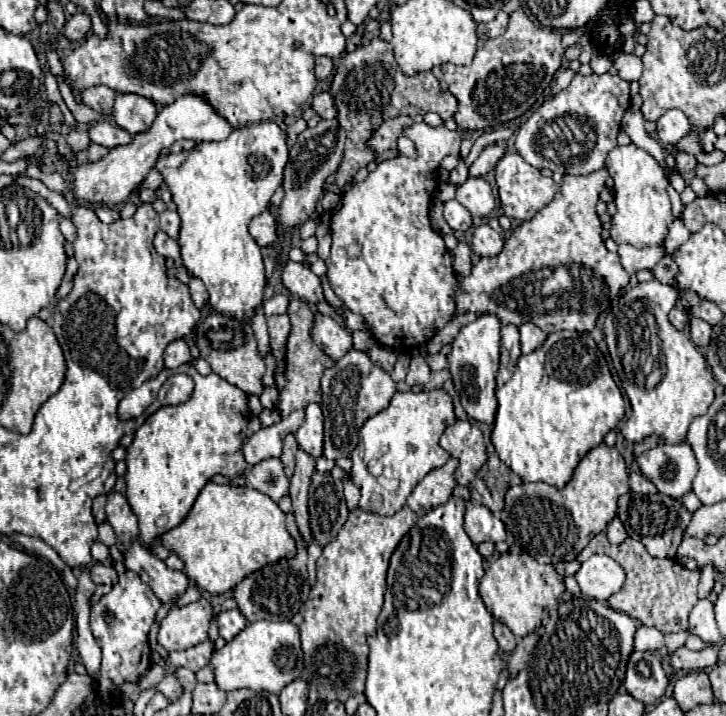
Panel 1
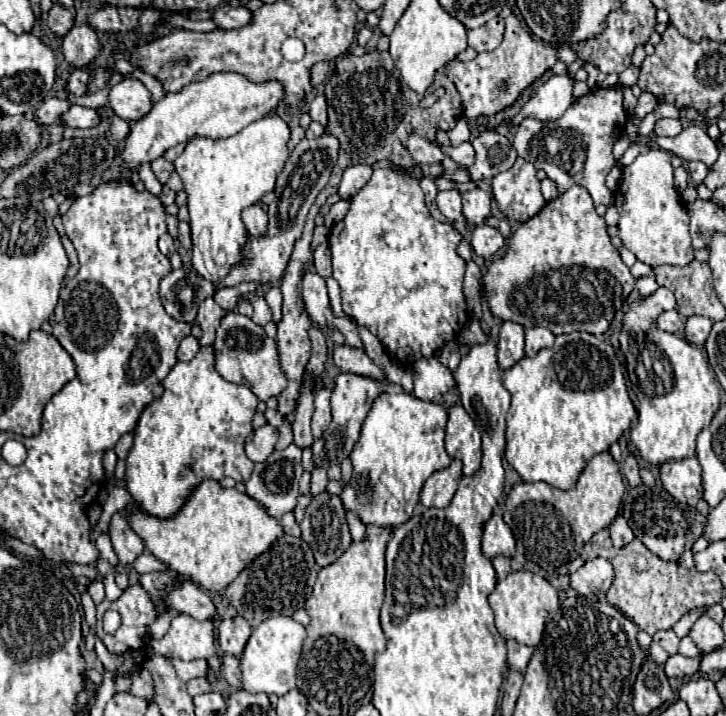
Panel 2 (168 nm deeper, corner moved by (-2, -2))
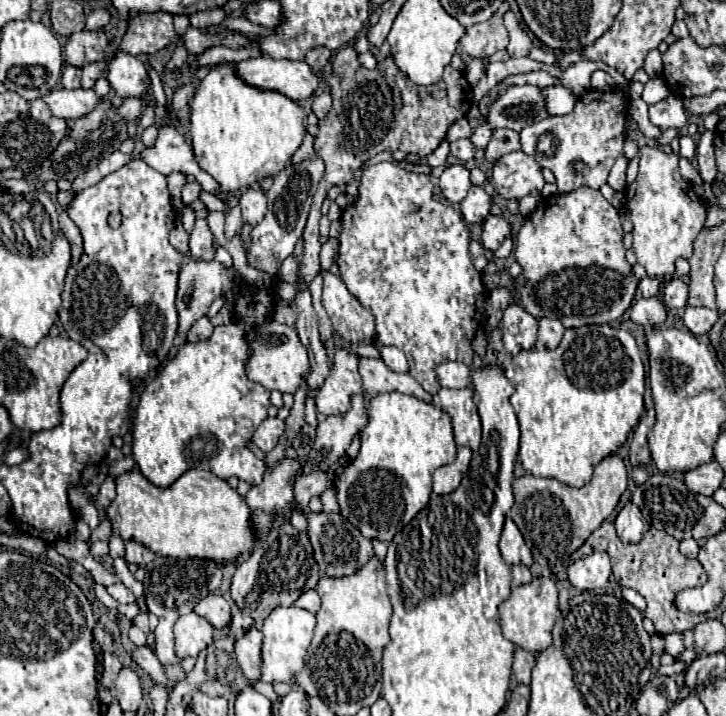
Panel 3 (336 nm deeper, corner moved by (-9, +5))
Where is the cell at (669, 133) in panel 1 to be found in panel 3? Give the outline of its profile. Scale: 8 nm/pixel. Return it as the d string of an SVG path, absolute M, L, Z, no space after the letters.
M669 95L667 99L651 105L649 117L651 117L651 123L657 125L659 129L669 129L669 127L683 129L687 125L681 97L675 97L675 95Z

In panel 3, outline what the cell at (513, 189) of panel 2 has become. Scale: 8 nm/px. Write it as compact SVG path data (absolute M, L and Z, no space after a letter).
M513 151L493 163L491 183L503 199L523 199L531 191L541 191L545 181L541 167L523 151Z

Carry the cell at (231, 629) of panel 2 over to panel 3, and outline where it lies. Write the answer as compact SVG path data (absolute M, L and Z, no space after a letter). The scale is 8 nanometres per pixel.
M257 627L249 629L245 637L235 643L235 653L245 679L249 685L255 685L261 679L261 631Z

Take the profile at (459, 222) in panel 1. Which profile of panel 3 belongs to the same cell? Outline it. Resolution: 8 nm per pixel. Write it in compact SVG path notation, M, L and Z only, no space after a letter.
M451 163L439 177L441 193L449 203L461 203L465 199L471 181L469 181L469 169L463 163Z

